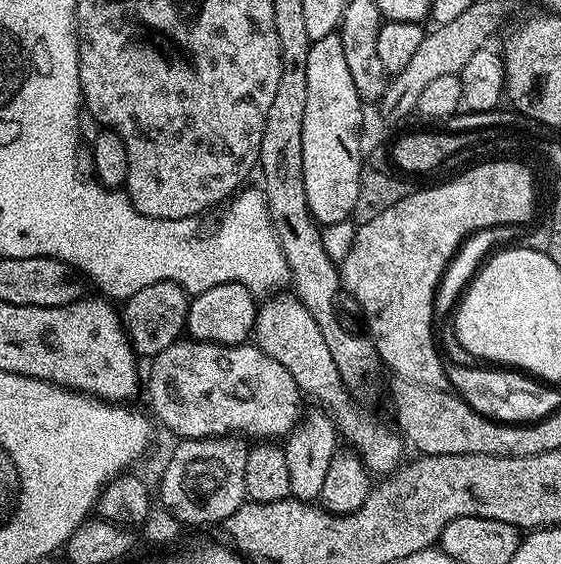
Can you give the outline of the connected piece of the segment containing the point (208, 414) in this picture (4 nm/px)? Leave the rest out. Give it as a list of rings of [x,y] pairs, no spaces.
[[[182,339],[171,343],[167,351],[159,351],[159,355],[155,355],[148,365],[147,393],[149,389],[149,405],[154,413],[152,416],[157,416],[174,433],[174,438],[203,439],[240,435],[245,439],[285,439],[302,420],[303,394],[295,379],[291,379],[291,371],[258,349],[256,344],[220,345],[210,341]]]

